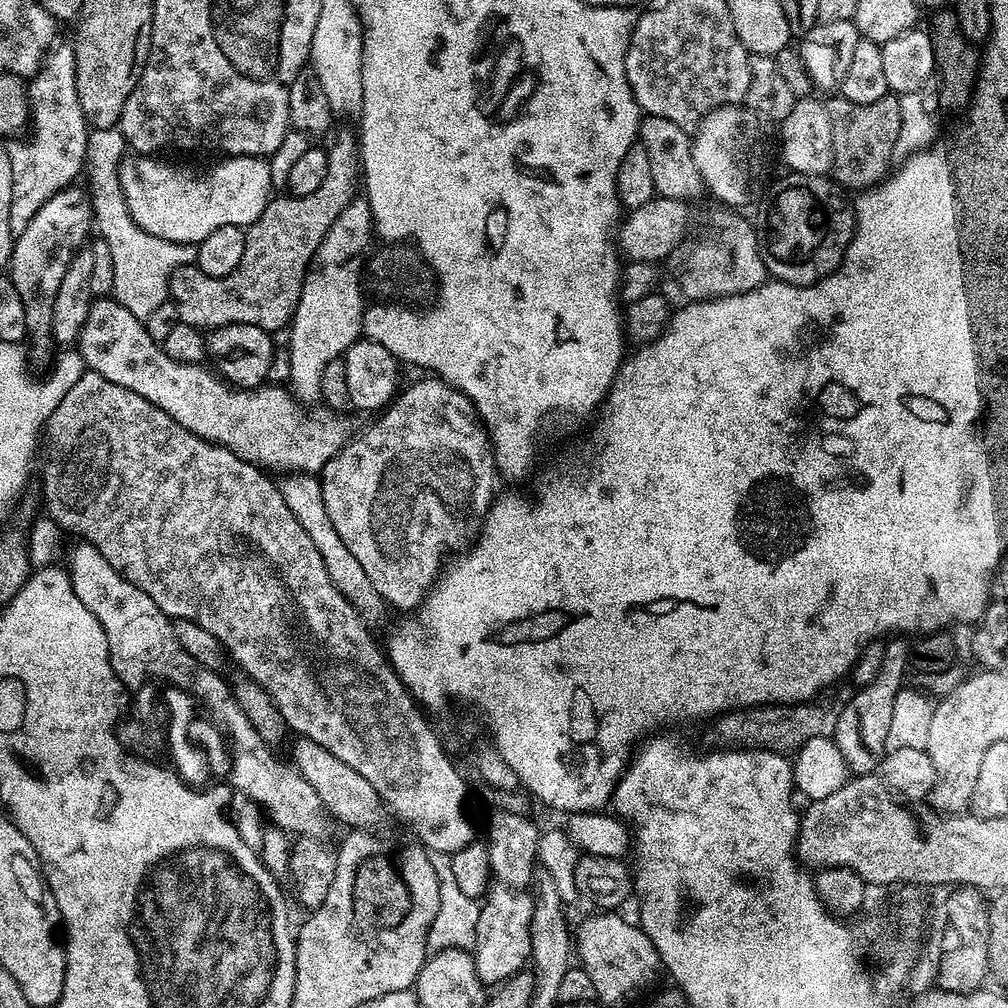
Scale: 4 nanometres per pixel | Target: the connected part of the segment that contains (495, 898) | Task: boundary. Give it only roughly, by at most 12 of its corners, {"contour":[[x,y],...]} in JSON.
{"contour":[[496,882],[474,916],[472,961],[499,986],[529,963],[531,895]]}

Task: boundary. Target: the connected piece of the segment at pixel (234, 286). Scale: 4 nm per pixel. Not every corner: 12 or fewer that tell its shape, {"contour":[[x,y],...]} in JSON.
{"contour":[[338,133],[314,194],[277,195],[233,272],[170,274],[179,323],[291,321],[312,255],[362,180]]}

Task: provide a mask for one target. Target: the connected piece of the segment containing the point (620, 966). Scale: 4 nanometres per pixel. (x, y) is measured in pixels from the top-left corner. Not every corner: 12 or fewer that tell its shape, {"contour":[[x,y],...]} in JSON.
{"contour":[[600,910],[574,928],[596,1000],[620,1004],[661,971],[643,928]]}

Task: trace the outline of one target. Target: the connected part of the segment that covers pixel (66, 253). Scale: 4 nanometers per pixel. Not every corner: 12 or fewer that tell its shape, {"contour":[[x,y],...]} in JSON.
{"contour":[[83,187],[63,188],[15,237],[10,275],[26,326],[50,343],[62,276],[94,228]]}

